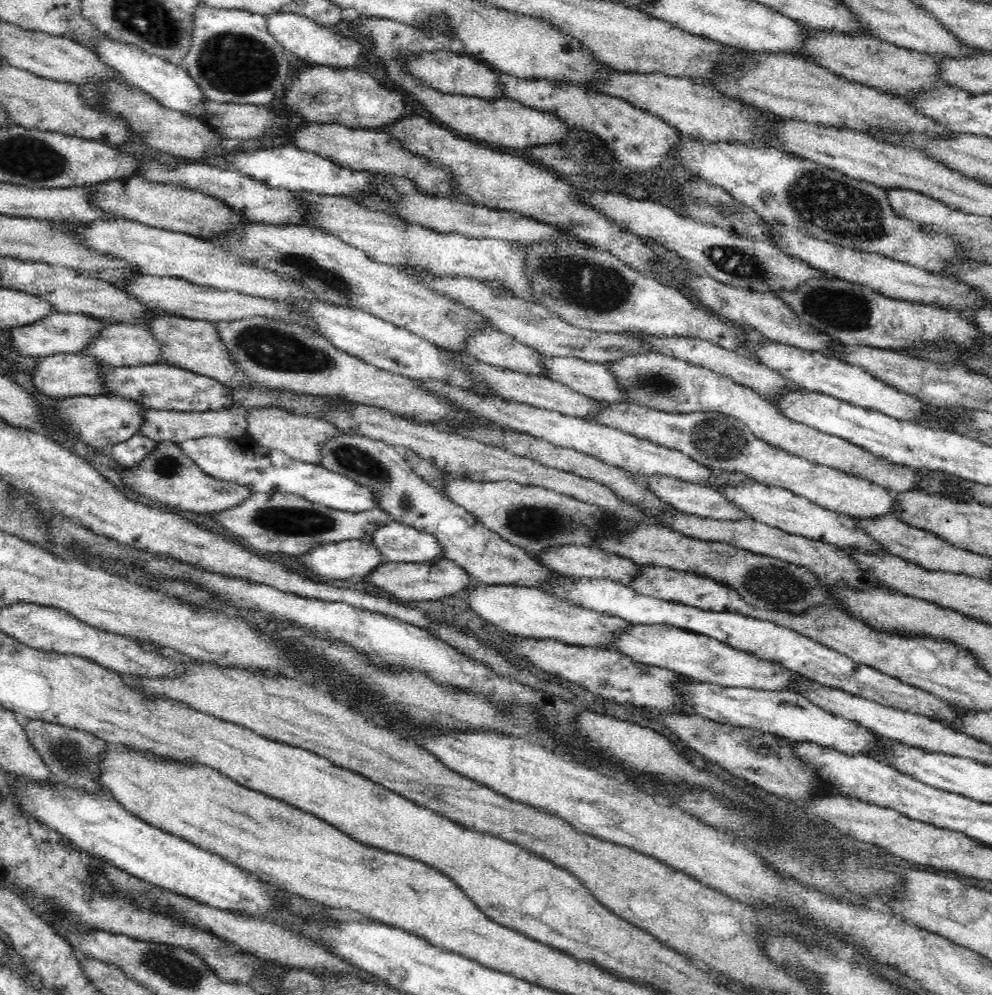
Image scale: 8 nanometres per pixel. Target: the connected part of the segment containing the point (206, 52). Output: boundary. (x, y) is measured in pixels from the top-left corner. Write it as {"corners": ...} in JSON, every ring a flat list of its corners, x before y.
{"corners":[[202,4,193,14,192,46,182,58,182,67,190,75,206,100,268,106,280,88,288,86,290,70,284,60,284,48,266,29,266,15,241,9,225,10]]}

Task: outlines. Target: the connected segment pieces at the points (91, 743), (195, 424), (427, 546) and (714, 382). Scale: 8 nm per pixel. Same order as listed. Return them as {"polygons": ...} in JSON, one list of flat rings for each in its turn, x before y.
{"polygons":[[[32,720,24,727,24,732,29,742,36,748,38,754,42,755,50,774,62,783,70,787,82,787,86,791,102,795,110,795,109,789,103,788,98,780,101,776,101,766,107,742,89,732,82,732,81,729,68,728,65,725,50,724,49,721]],[[233,407,231,410,186,412,145,408,144,415,141,416,140,427,137,428,137,434,154,441,168,440,177,443,184,442,188,438,200,438,208,435,240,439,242,434,246,434,246,411,247,409,238,407]],[[396,520,374,528,374,532,362,539,373,544,378,553,382,553,385,562,404,560,407,563,432,563,433,560,444,558,436,537]],[[646,351,645,354,624,355,620,359,606,362,604,365,615,378,617,388,627,403,645,406,660,412,678,414,721,412,746,423,754,436,775,447,780,447,782,450,808,459,810,462,834,467,848,474,859,476,878,484,879,487,893,494,919,490,938,496,949,496,949,498,961,500,961,502,974,502,974,498,968,498,961,494,957,490,956,484,949,486,948,481,941,476,944,472,930,470,928,473,922,474,917,472,917,469,906,465,882,460,881,457,874,456,866,449,860,448,856,444,850,444,848,440,842,440,837,436,818,432,816,428,788,420,774,408,766,396,760,395,750,387,736,384,731,378,712,372,710,369,654,351]]]}

